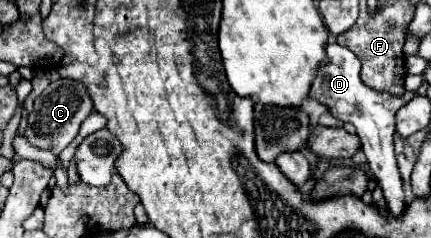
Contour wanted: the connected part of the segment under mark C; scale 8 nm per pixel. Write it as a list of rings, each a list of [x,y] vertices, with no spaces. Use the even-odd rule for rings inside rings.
[[[58,79],[50,83],[44,93],[34,101],[34,109],[28,115],[28,127],[24,131],[24,137],[30,145],[60,155],[74,141],[82,121],[92,113],[92,109],[92,99],[90,95],[86,95],[82,83],[76,83],[72,79]]]

